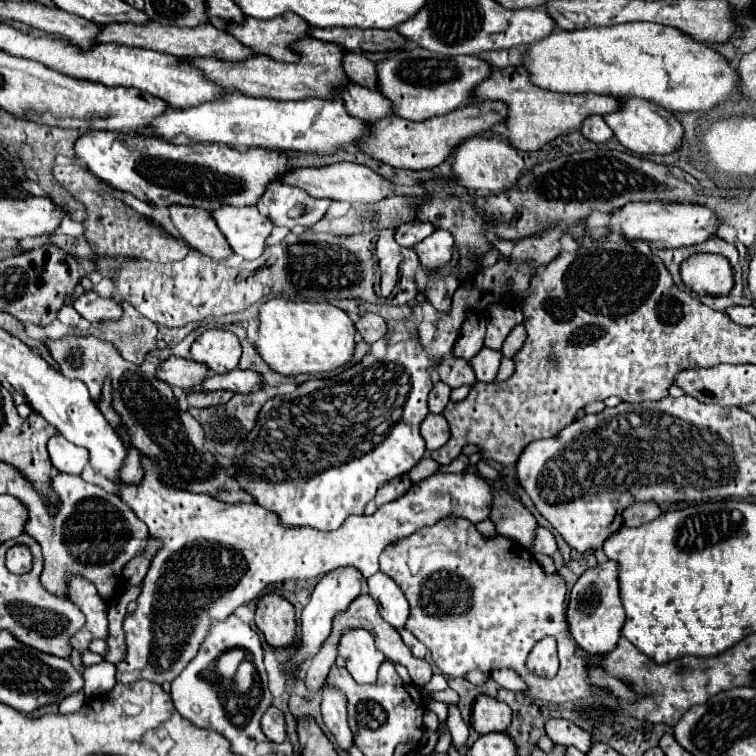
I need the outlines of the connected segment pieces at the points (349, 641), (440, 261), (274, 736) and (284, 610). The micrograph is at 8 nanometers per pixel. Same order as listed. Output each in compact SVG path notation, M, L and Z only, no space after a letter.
M365 629L347 631L339 643L339 655L347 661L347 671L357 683L375 683L385 655L375 649L373 635Z
M435 229L433 235L423 239L415 249L419 255L419 261L427 269L439 269L451 261L453 253L453 235L443 229Z
M269 707L261 719L261 727L263 727L263 733L269 741L275 741L275 743L283 743L285 741L285 719L283 719L283 713L277 709L277 707Z
M277 593L261 595L255 609L255 623L271 647L287 647L295 637L295 609Z

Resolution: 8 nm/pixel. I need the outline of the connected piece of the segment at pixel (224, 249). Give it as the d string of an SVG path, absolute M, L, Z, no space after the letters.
M169 207L171 221L181 233L183 241L193 247L195 251L221 261L233 255L227 239L219 231L215 219L211 219L209 211L195 209L195 207Z

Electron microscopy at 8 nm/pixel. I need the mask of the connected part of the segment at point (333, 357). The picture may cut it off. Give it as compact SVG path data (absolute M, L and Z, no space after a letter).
M275 297L259 307L259 331L257 331L257 353L263 361L281 375L299 373L327 373L347 365L355 349L355 325L335 305L309 303L309 301L287 301Z

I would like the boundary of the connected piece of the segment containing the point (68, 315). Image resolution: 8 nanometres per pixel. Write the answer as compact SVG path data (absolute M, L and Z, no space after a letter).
M67 303L67 305L63 305L63 307L59 309L57 319L59 319L63 325L67 325L67 327L77 327L79 321L81 321L81 315Z

